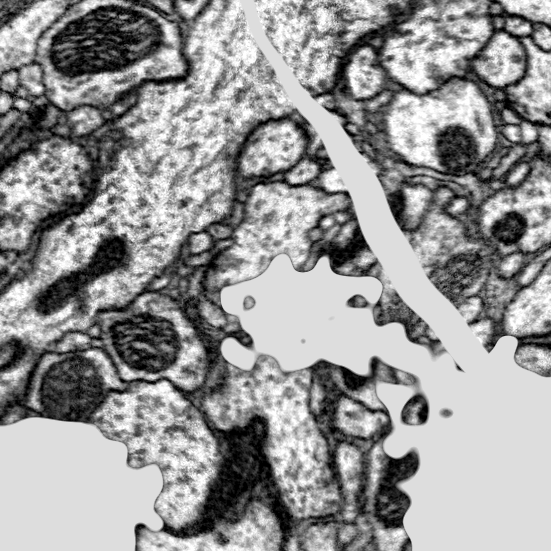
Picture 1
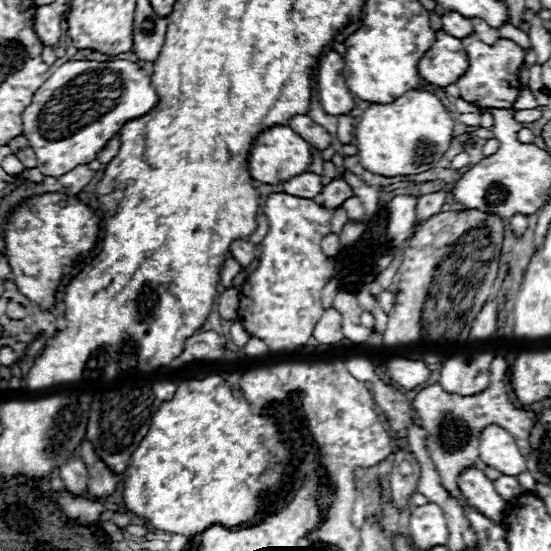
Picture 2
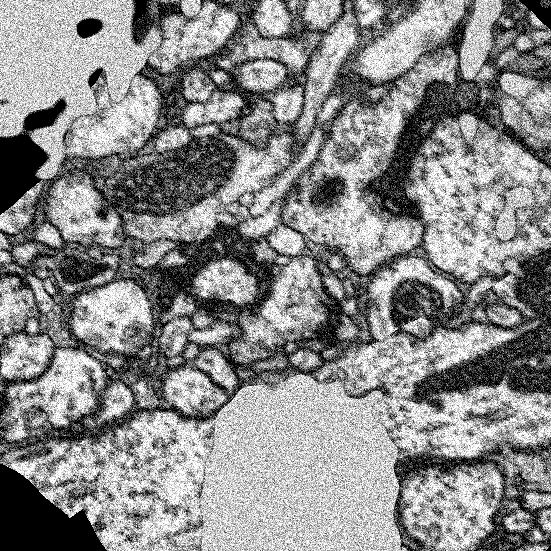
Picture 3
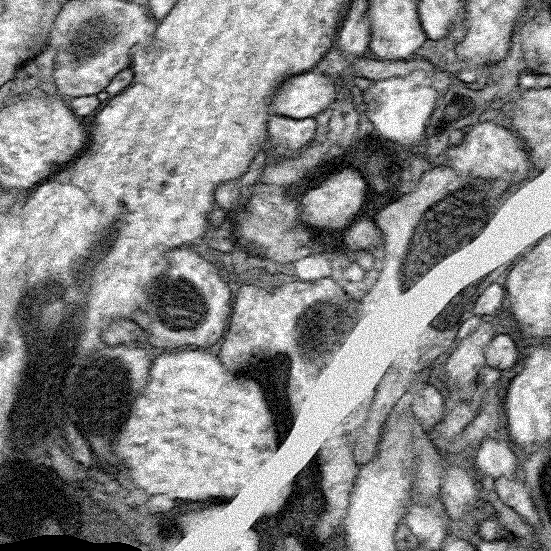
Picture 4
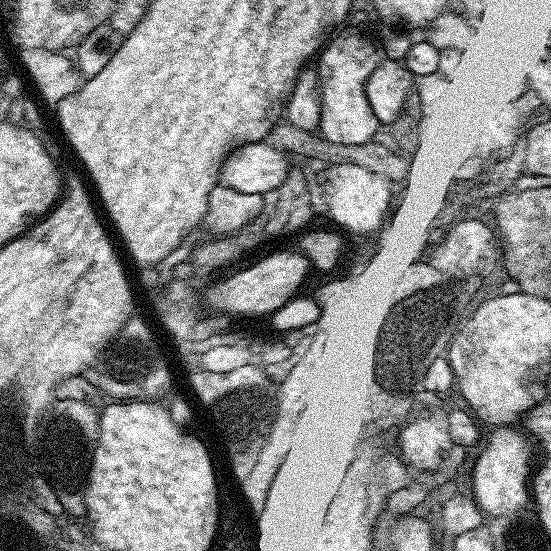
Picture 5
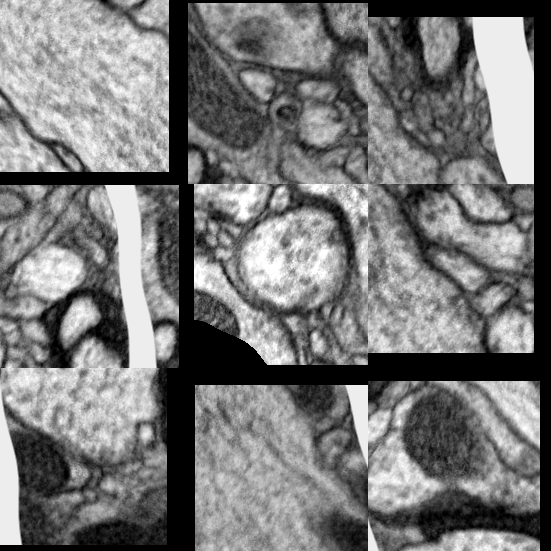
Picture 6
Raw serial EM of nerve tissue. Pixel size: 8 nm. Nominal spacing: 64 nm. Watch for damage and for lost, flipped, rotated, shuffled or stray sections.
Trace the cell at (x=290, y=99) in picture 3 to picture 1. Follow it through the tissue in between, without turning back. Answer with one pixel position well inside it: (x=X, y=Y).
(x=348, y=419)

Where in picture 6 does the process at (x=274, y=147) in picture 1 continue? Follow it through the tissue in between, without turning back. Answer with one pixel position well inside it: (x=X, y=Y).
(x=512, y=337)

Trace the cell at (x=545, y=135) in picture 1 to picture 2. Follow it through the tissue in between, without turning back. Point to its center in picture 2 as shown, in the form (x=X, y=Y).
(x=525, y=116)

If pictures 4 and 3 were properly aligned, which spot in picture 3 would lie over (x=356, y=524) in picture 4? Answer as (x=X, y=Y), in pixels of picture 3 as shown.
(x=418, y=50)

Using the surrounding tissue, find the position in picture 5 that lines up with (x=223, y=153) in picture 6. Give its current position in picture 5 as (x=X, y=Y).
(x=318, y=339)

